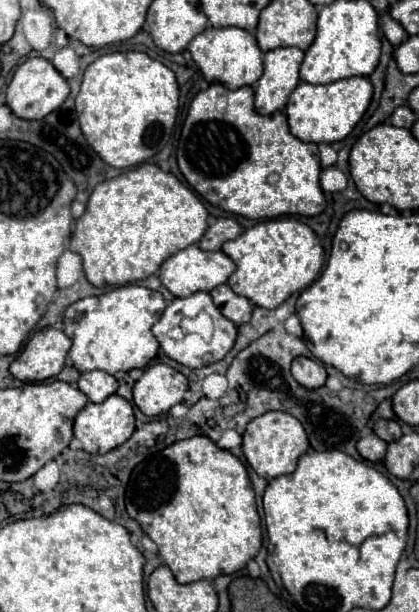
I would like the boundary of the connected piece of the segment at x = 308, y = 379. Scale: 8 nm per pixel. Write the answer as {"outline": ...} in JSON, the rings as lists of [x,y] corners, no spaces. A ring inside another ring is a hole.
{"outline":[[[296,357],[292,361],[292,377],[308,389],[318,389],[326,383],[326,369],[320,361],[308,357]]]}

